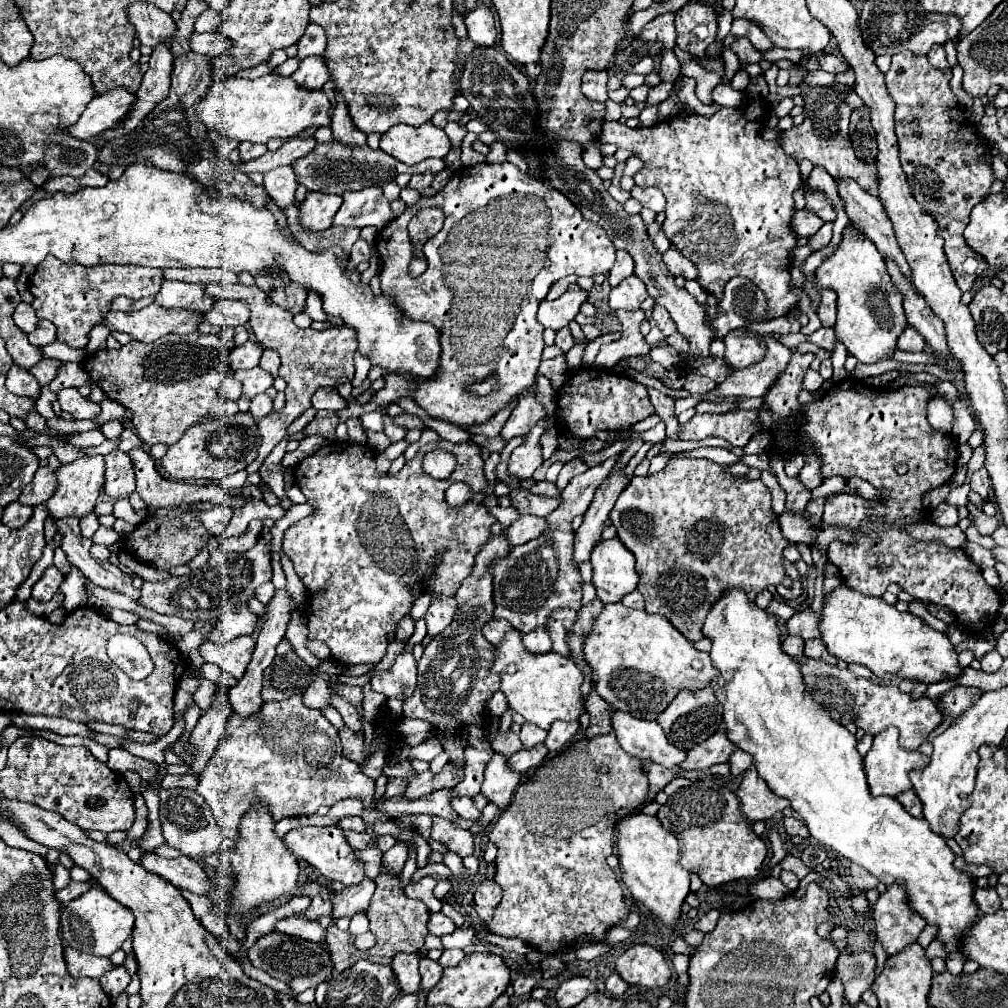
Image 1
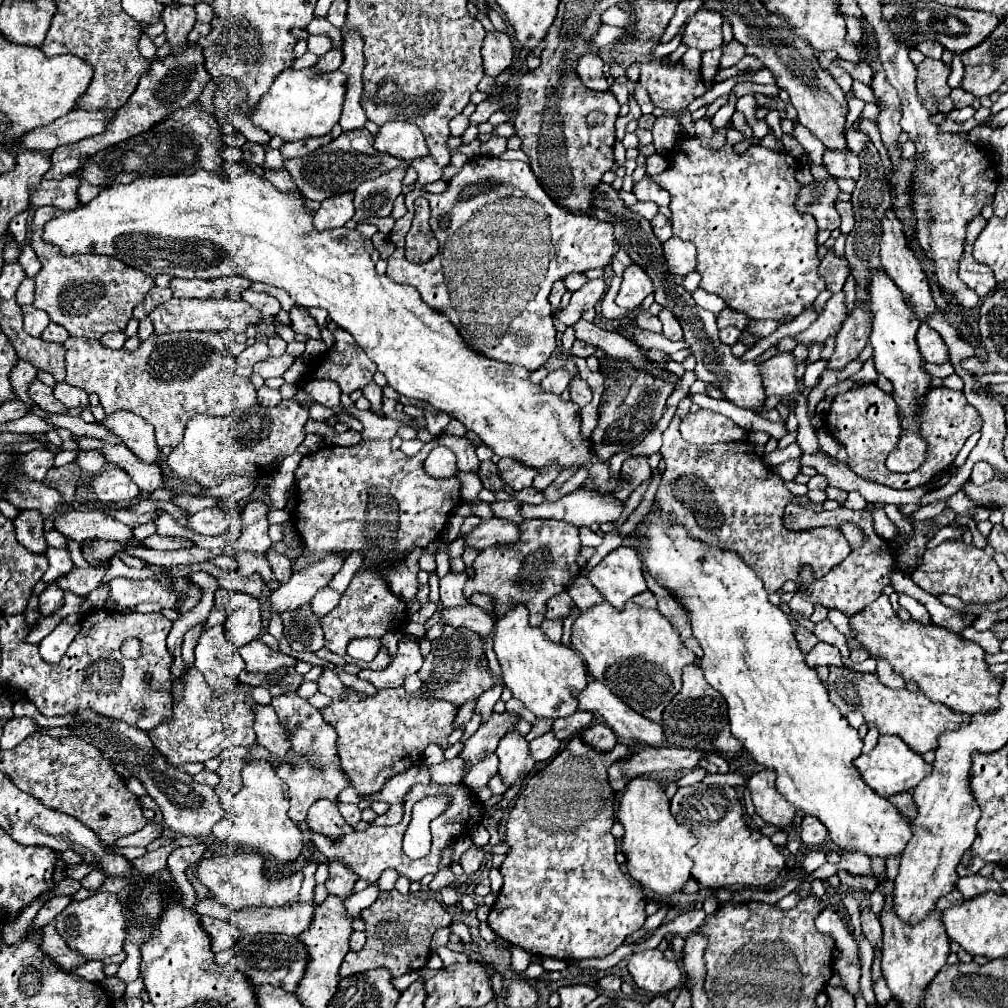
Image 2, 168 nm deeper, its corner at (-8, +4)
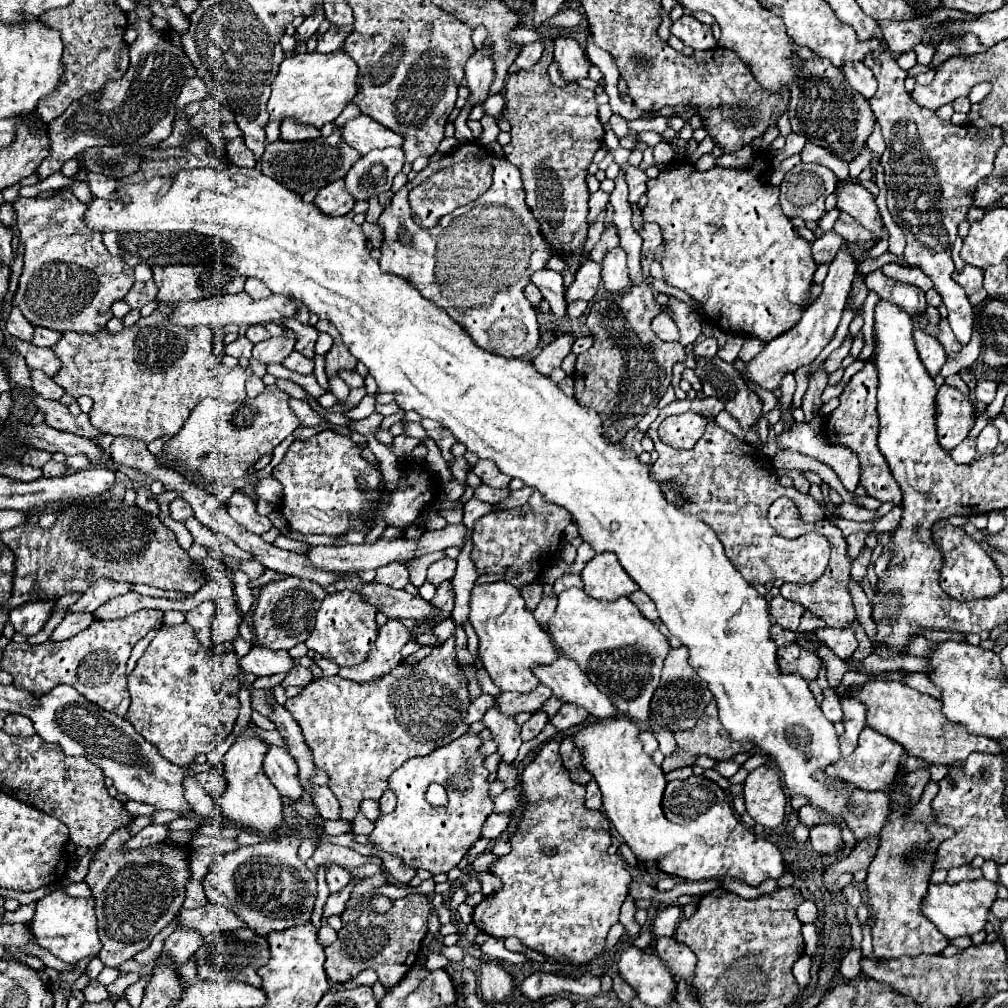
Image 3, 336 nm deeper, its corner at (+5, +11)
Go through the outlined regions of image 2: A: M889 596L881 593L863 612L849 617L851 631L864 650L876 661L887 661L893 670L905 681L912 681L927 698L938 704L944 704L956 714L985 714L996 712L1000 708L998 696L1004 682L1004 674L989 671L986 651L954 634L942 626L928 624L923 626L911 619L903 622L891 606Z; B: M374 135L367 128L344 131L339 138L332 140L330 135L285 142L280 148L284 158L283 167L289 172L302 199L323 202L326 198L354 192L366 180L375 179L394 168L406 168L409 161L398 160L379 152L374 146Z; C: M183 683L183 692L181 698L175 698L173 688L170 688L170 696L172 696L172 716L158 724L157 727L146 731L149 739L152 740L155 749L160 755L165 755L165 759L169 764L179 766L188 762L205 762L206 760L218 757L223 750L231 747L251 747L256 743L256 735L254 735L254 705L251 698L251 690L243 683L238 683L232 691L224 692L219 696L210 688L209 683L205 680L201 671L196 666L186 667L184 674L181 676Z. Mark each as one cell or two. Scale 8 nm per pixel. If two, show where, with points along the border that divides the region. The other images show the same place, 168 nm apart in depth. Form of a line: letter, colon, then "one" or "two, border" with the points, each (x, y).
A: one
B: two, border (331, 141), (305, 155), (284, 159)
C: one

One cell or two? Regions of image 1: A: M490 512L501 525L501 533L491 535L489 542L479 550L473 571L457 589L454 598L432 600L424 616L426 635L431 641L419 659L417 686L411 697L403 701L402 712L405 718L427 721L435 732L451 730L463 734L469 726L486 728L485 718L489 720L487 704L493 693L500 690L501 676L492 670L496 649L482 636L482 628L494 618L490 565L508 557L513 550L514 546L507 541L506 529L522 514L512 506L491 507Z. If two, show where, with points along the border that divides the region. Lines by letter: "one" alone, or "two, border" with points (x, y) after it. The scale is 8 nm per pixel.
A: two, border (454, 596), (456, 610), (452, 619), (440, 633), (431, 638)

